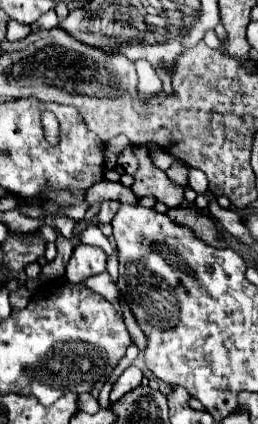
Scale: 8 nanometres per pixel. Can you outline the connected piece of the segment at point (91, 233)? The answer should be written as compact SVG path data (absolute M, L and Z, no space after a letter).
M90 225L77 236L77 239L83 244L102 248L108 257L117 254L113 244L104 236L98 225Z

